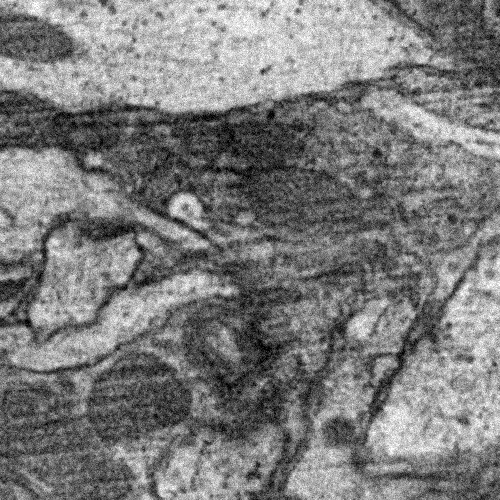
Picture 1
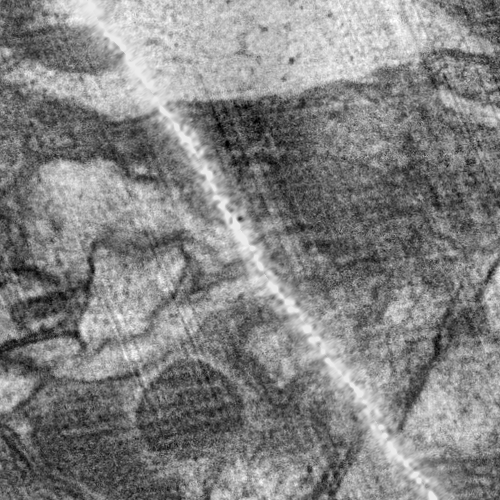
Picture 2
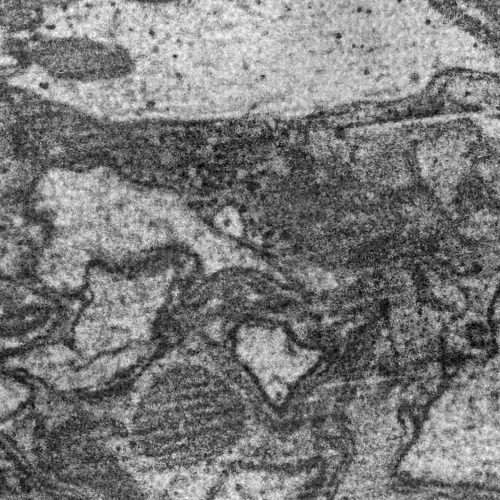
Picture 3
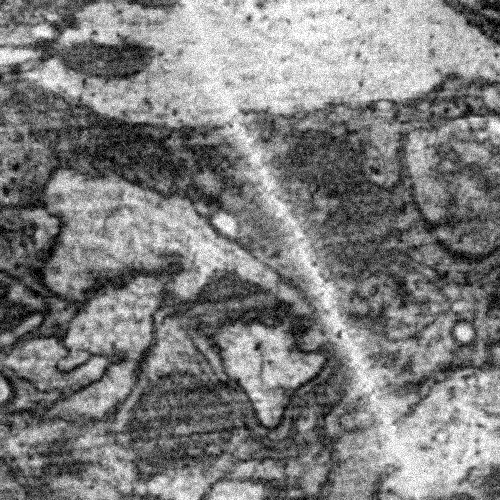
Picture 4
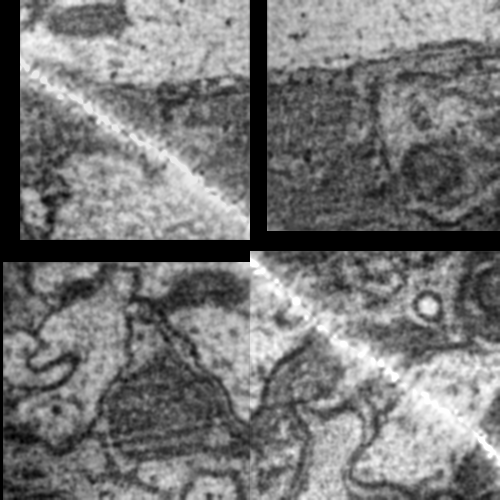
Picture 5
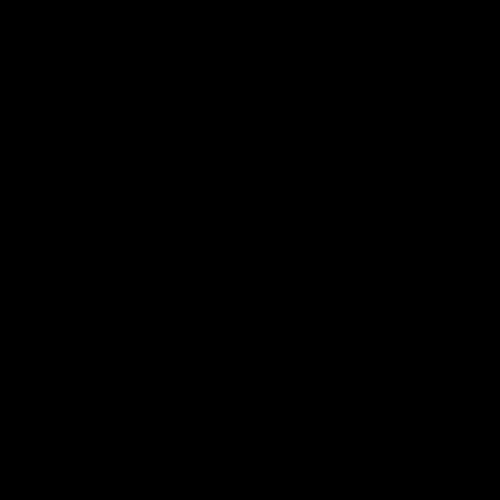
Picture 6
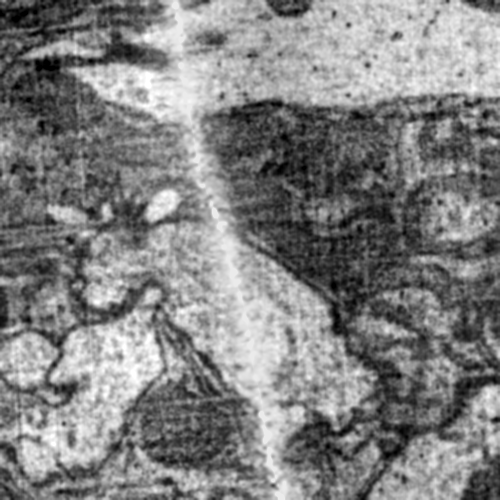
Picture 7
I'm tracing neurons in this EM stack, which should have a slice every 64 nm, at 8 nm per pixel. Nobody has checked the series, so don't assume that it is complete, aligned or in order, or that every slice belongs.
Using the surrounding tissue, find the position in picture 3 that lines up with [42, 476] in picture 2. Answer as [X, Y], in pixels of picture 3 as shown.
[41, 483]

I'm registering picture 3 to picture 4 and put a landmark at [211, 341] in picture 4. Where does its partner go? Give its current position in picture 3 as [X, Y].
[218, 336]

